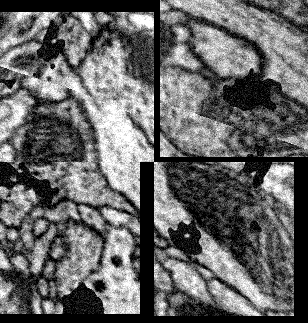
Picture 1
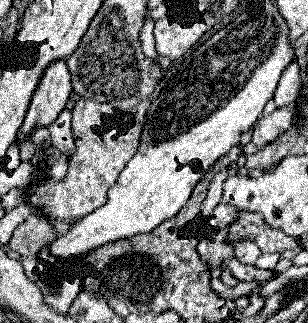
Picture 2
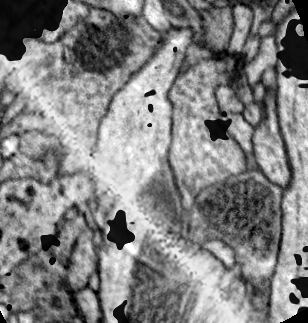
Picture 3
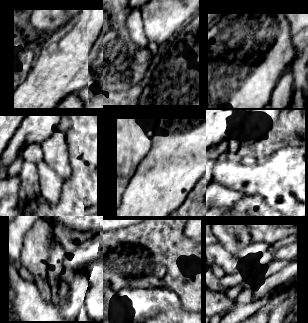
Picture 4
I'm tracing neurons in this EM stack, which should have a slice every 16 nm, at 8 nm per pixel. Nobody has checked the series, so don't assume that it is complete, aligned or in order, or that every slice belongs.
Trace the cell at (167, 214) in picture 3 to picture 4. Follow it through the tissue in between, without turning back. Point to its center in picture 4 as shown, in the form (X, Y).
(212, 100)

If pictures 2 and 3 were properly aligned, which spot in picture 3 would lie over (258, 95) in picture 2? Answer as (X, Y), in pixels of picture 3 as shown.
(112, 289)

